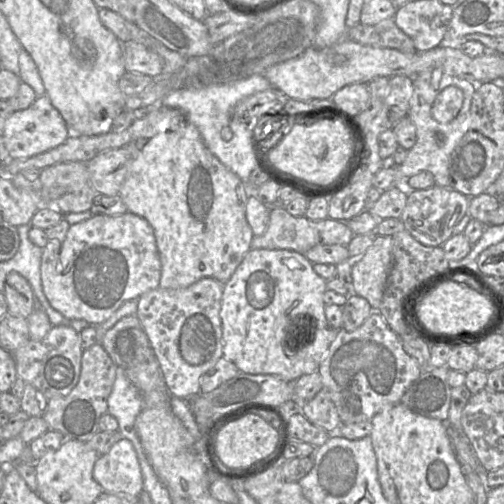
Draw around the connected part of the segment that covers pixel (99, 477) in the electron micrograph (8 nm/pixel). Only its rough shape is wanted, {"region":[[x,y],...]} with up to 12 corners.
{"region":[[116,442],[93,478],[106,493],[139,497],[143,478],[133,444]]}

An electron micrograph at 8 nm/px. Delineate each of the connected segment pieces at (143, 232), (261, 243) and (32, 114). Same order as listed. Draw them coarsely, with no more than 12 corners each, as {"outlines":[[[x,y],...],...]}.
{"outlines":[[[130,212],[43,248],[44,294],[96,326],[160,287],[153,228]],[[270,211],[269,226],[251,249],[305,254],[318,244],[345,245],[346,222]],[[43,94],[14,111],[2,135],[10,159],[62,144],[69,128]]]}

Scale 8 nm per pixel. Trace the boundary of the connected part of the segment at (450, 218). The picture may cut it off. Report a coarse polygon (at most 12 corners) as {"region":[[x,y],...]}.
{"region":[[434,185],[409,190],[400,216],[425,246],[441,246],[470,198]]}

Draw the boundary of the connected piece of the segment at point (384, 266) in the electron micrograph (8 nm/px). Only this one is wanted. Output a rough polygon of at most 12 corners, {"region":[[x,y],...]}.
{"region":[[376,235],[352,260],[353,292],[379,310],[392,236]]}

